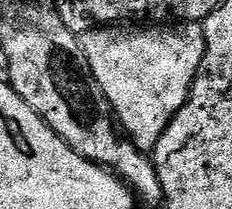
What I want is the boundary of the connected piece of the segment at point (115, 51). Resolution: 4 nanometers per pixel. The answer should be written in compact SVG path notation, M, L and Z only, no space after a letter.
M186 23L173 27L136 25L129 29L124 25L100 25L88 30L92 31L79 36L80 44L86 53L86 61L90 61L90 69L98 85L102 85L102 93L106 93L110 101L119 126L139 151L152 153L156 146L156 150L161 146L172 119L185 107L189 95L192 94L192 87L195 86L200 67L204 64L206 41L203 26L200 23Z

